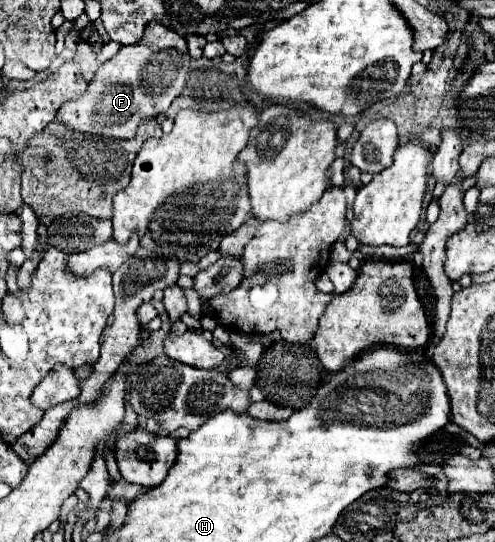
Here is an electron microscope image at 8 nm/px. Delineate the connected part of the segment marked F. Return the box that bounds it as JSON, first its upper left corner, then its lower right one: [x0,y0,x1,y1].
[57,21,191,139]

